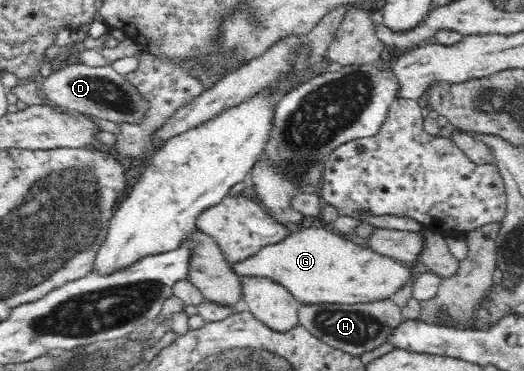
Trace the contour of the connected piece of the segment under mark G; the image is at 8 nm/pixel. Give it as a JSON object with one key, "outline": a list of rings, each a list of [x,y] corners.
{"outline":[[[311,226],[301,228],[298,232],[290,233],[282,241],[264,246],[252,257],[242,259],[238,263],[230,264],[239,279],[242,278],[270,278],[282,285],[300,303],[306,305],[369,303],[389,299],[399,291],[410,277],[410,269],[400,261],[392,260],[388,256],[380,255],[372,250],[363,248],[348,240],[336,231]]]}

